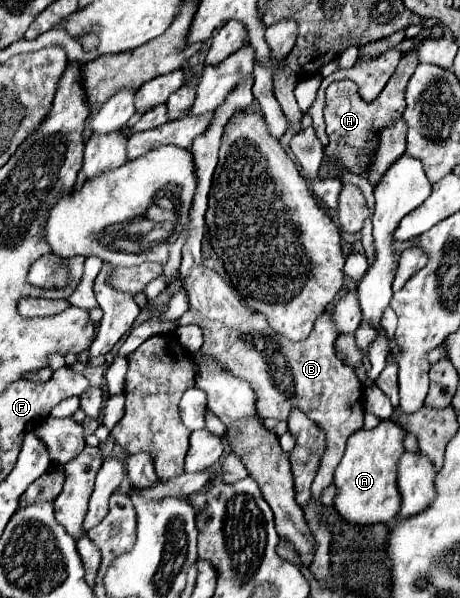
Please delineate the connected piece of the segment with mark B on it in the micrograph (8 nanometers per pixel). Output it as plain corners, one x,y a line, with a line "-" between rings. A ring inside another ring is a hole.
250,77
250,81
242,81
242,85
238,85
238,89
234,89
234,93
230,93
230,97
226,97
226,101
216,109
216,115
214,115
214,125
210,125
210,129
202,135
202,137
196,137
190,151
194,153
194,161
196,161
196,167
198,167
198,193
194,197
194,205
192,205
192,211
190,211
190,227
188,227
188,237
186,237
186,245
182,247
182,265
180,265
180,281
182,281
182,287
188,291
188,299
190,299
190,309
188,313
184,313
180,319
177,320
177,326
183,326
188,324
200,325
204,329
204,345
202,345
202,355
204,357
210,357
210,359
218,359
224,369
228,369
230,373
234,373
234,377
238,379
244,379
254,395
256,395
256,411
258,411
258,417
274,417
274,419
288,419
288,403
290,403
290,409
300,409
308,419
312,419
324,433
326,433
326,451
322,455
322,461
320,461
320,469
316,471
316,477
312,481
312,501
308,503
308,507
304,509
304,515
306,515
306,521
314,533
314,539
316,539
316,551
314,551
314,561
312,565
328,565
330,563
330,533
328,533
328,523
322,521
322,503
320,503
320,493
322,489
326,489
328,485
332,485
332,479
334,479
334,467
338,465
338,461
342,459
344,455
344,447
346,447
346,441
348,437
362,429
364,425
364,407
360,403
362,399
362,383
358,381
358,377
354,375
352,367
344,365
338,357
336,357
336,337
338,337
338,331
336,331
336,325
332,323
332,315
330,311
322,313
318,319
316,319
316,325
312,329
312,333
308,335
308,339
304,341
290,341
278,333
274,333
266,321
266,317
250,307
244,305
242,297
236,293
234,287
230,287
216,271
212,269
206,269
202,267
202,257
200,257
200,241
202,241
202,235
204,235
204,213
206,213
206,207
208,207
208,191
210,191
210,185
212,185
212,173
216,169
216,163
218,163
218,147
220,147
220,137
222,137
222,131
224,131
224,125
228,123
228,119
234,115
234,109
246,109
252,105
254,101
254,95
252,95
252,83
254,79

